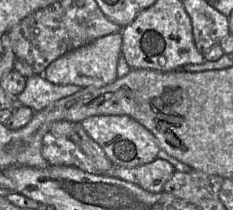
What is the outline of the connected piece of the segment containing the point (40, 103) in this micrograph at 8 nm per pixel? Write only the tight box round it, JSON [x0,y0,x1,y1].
[16,74,81,113]

